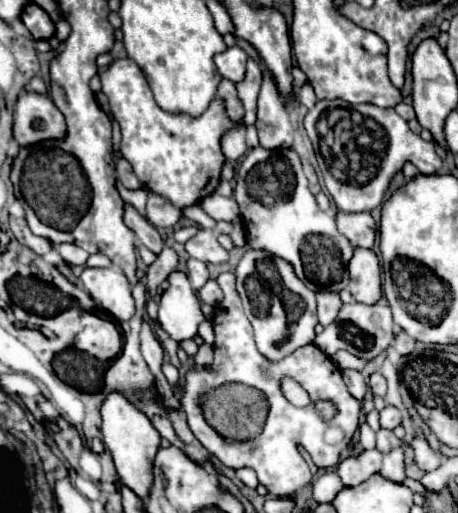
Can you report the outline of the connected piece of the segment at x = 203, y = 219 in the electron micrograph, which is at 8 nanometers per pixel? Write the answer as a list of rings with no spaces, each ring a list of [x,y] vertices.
[[[194,204],[194,206],[188,206],[186,210],[182,210],[182,214],[186,216],[186,218],[190,218],[190,220],[194,220],[194,222],[198,222],[202,228],[210,228],[210,230],[214,230],[216,228],[216,222],[200,208],[200,204]]]

